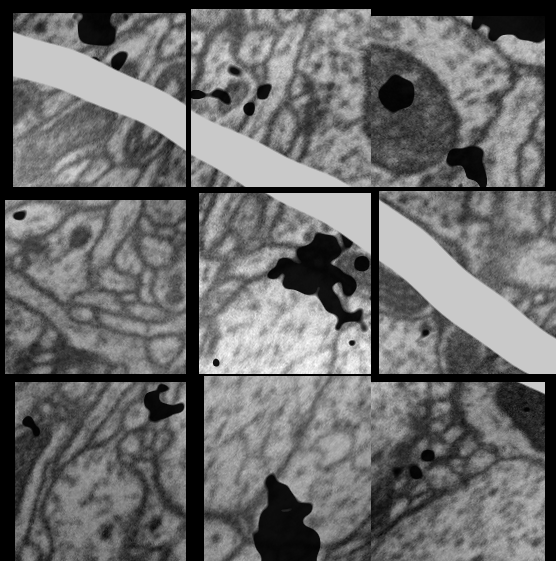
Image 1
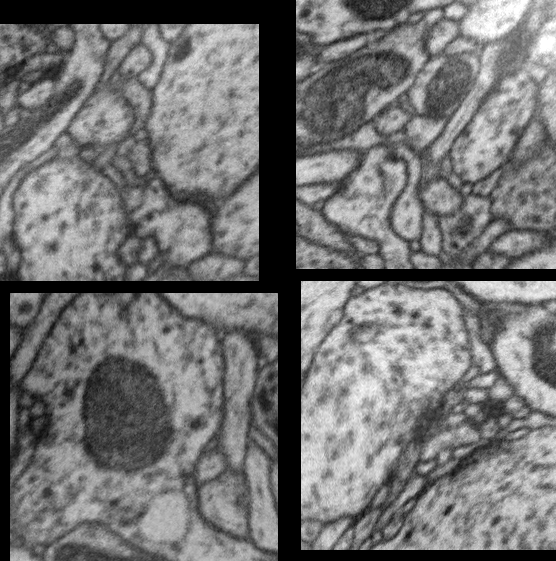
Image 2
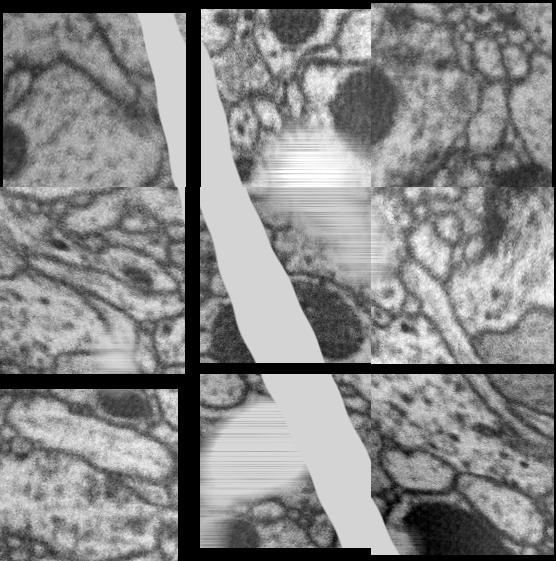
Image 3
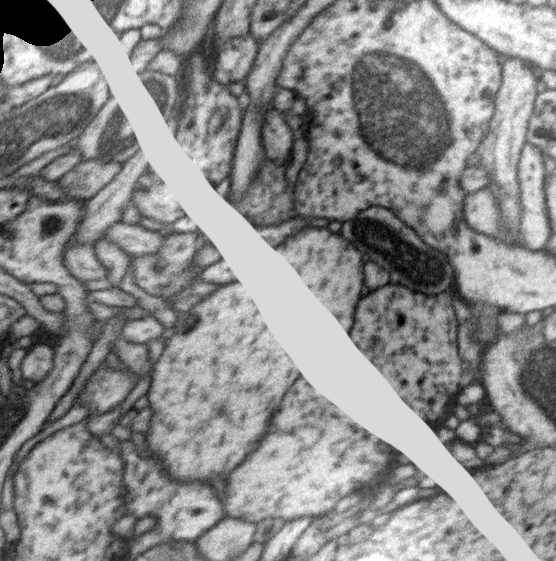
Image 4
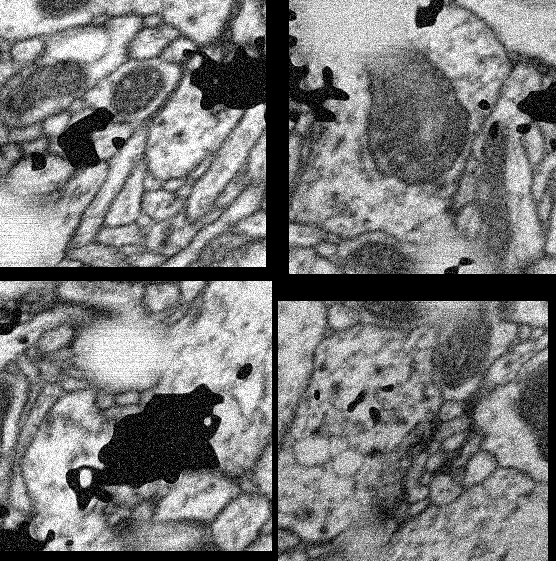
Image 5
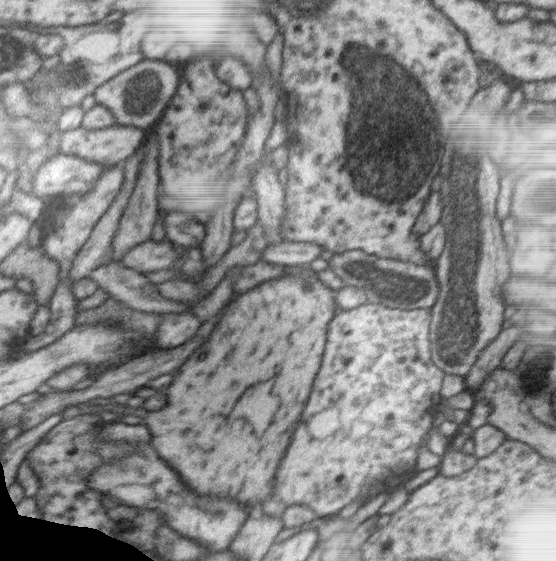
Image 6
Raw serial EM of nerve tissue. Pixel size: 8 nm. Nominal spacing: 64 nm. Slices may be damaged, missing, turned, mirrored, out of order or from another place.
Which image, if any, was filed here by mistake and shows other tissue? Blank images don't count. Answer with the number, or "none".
3

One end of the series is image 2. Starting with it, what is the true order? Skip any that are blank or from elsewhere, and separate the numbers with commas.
2, 4, 1, 5, 6

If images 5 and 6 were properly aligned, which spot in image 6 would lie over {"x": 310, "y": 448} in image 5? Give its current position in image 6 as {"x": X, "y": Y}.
{"x": 324, "y": 421}

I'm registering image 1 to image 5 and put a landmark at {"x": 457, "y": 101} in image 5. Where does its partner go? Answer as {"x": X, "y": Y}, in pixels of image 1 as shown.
{"x": 451, "y": 106}

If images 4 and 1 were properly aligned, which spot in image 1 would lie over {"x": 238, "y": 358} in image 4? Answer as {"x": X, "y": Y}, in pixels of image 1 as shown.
{"x": 264, "y": 365}

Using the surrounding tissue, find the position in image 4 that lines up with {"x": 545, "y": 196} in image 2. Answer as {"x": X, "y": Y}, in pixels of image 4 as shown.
{"x": 276, "y": 194}

